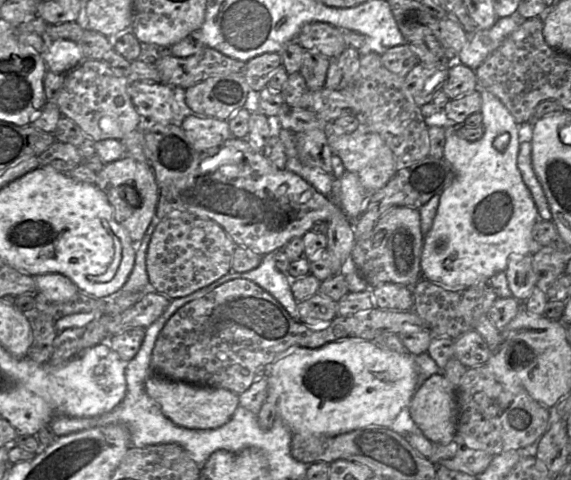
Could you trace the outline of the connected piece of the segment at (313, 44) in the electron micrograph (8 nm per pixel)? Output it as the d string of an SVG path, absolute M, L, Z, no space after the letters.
M322 22L303 25L297 41L305 50L317 51L329 59L337 59L348 47L343 30Z

